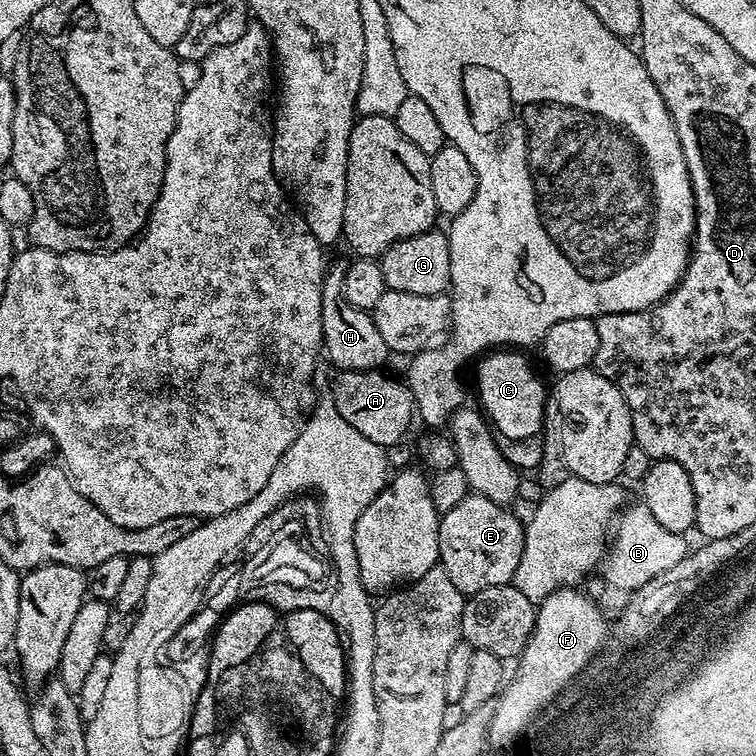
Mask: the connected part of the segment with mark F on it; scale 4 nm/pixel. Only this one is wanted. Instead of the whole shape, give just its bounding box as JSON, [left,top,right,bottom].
[487,587,606,744]

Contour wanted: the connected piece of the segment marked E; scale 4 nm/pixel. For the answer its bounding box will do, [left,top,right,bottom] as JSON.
[438,494,525,597]

